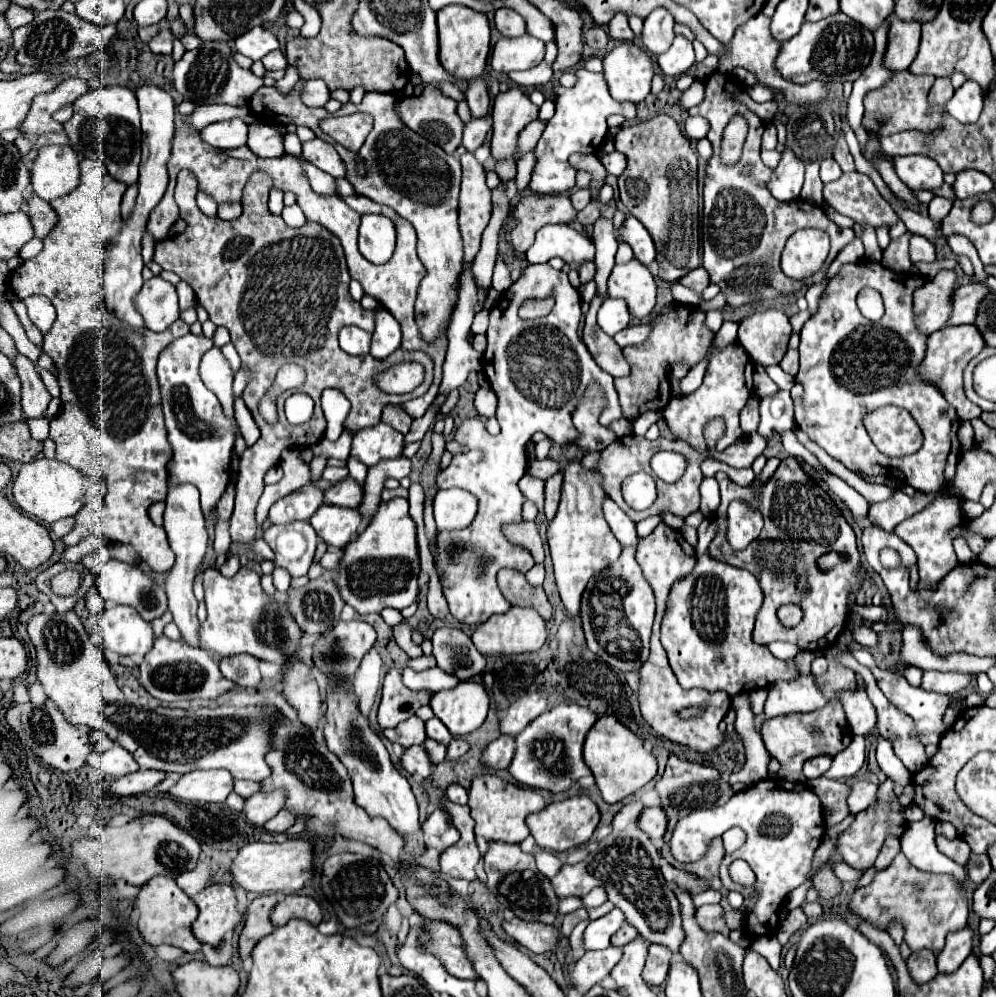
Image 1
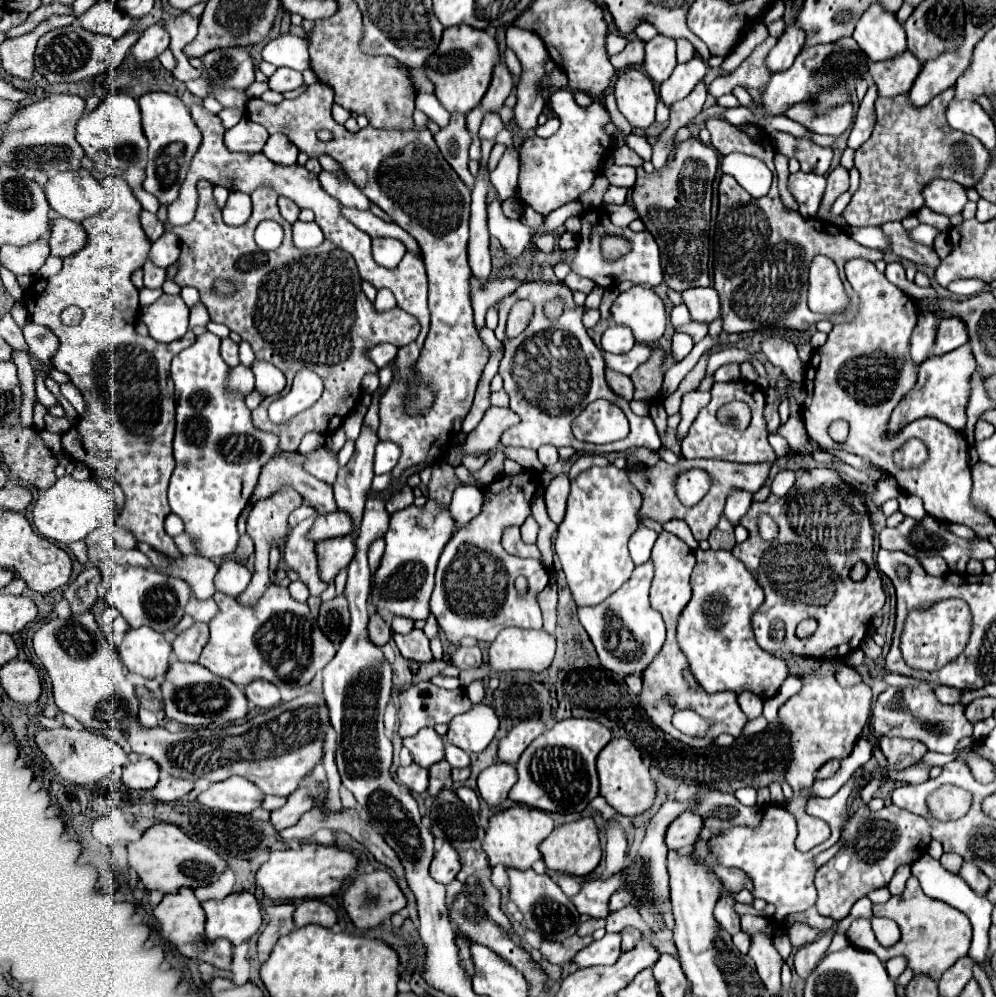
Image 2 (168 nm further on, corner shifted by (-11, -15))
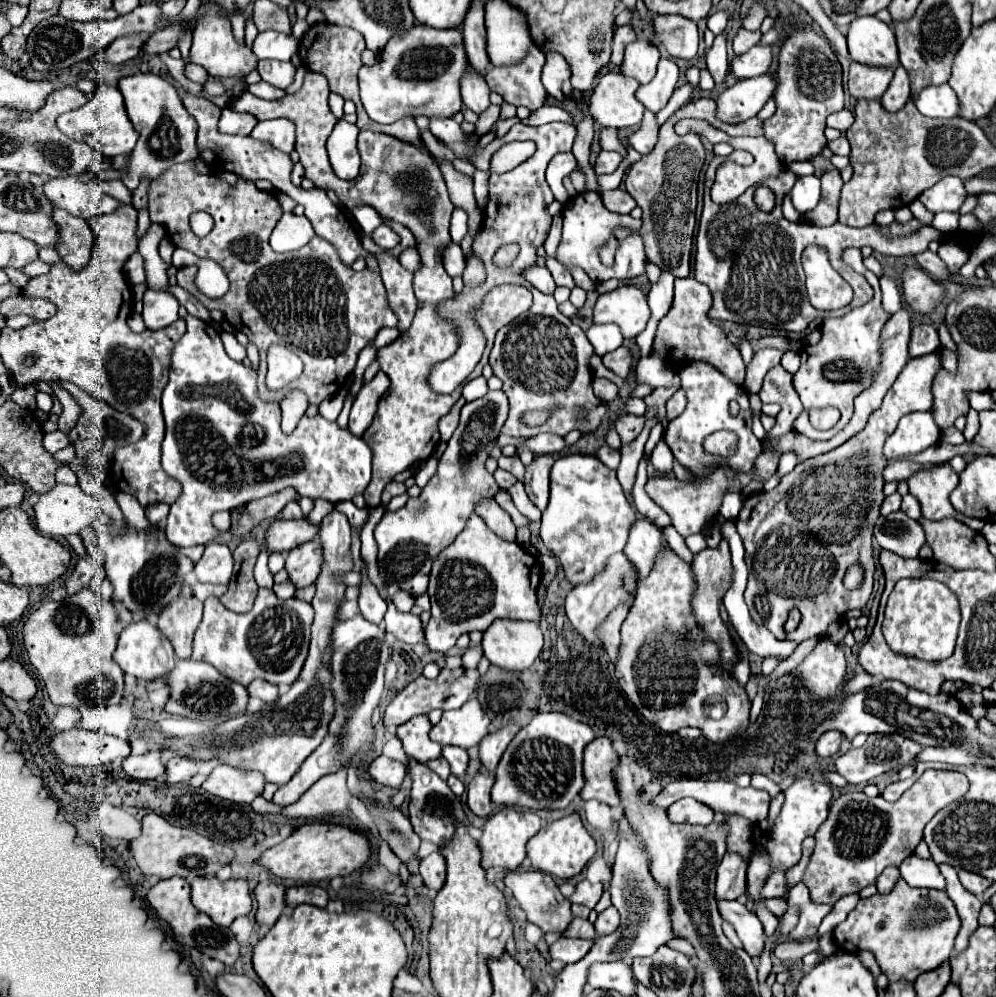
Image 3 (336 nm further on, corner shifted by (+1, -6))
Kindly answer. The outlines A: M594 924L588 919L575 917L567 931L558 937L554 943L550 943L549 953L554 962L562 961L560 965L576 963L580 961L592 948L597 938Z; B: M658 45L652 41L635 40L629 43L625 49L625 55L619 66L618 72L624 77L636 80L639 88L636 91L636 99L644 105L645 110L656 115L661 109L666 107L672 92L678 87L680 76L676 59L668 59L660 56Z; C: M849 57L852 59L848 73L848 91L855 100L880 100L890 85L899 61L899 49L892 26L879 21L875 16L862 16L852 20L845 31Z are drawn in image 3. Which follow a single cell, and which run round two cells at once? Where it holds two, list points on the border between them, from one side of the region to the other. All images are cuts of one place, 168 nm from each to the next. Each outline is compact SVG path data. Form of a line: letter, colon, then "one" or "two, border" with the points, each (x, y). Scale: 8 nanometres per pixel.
A: two, border (562, 935), (578, 937), (593, 940)
B: two, border (661, 57), (656, 65), (655, 75), (646, 84), (639, 86)
C: two, border (853, 61), (856, 60), (870, 66), (894, 68)

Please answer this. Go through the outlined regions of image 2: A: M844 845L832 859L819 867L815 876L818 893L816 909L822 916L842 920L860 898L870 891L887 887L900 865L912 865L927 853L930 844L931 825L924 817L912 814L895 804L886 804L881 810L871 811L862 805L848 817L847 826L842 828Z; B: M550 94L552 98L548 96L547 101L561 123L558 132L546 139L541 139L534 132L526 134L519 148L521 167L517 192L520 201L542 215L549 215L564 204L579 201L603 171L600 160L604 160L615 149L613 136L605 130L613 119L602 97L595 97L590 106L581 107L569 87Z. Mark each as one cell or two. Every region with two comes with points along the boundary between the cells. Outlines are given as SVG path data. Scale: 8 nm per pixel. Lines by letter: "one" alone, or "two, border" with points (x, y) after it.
A: one
B: one

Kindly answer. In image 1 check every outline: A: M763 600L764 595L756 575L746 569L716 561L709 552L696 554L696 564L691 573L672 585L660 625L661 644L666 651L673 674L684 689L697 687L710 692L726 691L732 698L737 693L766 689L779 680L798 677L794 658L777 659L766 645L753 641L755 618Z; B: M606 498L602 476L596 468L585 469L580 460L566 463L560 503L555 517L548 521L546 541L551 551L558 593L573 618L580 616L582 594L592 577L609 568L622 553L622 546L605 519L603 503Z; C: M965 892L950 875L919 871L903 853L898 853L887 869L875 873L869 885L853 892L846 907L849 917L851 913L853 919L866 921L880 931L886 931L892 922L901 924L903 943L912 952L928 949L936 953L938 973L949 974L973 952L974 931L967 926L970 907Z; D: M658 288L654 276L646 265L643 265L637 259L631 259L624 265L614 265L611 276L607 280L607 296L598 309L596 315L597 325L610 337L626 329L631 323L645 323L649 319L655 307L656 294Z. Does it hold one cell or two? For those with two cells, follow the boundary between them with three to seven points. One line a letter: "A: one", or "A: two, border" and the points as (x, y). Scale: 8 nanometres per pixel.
A: one
B: one
C: two, border (966, 926), (950, 932), (945, 938), (943, 948), (936, 954)
D: two, border (608, 298), (621, 299), (626, 305), (628, 314), (633, 321)

